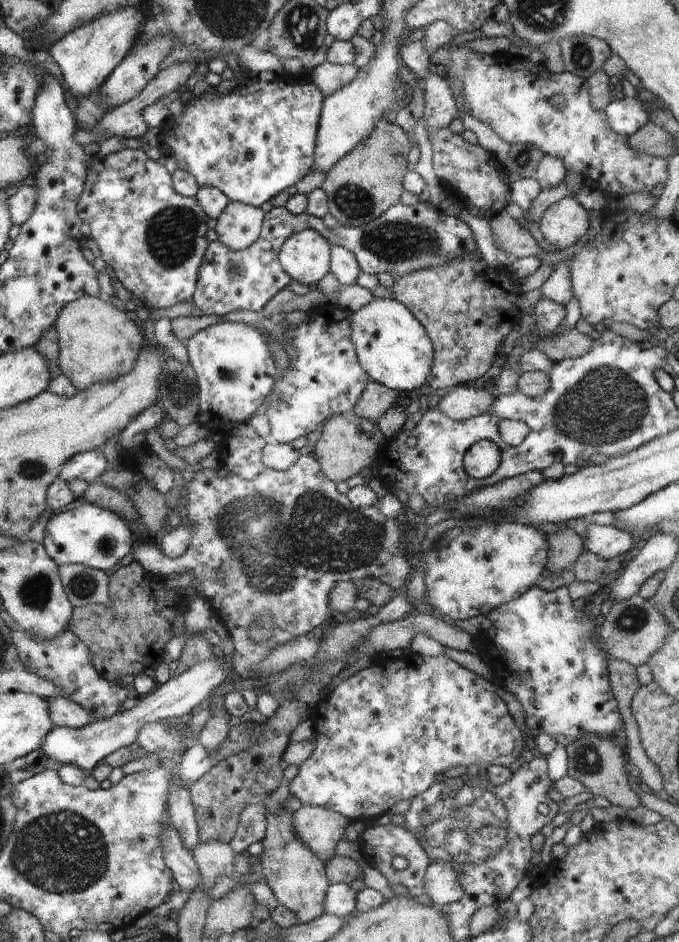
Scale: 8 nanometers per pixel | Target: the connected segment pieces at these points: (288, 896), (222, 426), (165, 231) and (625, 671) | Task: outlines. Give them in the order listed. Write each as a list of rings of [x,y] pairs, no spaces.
[[[285,781],[264,800],[267,826],[260,854],[261,873],[279,904],[293,911],[301,924],[308,924],[325,913],[324,900],[330,883],[325,863],[312,854],[310,848],[296,835],[292,810],[283,805],[290,796],[289,783]]]
[[[285,315],[275,316],[272,320],[263,316],[262,322],[255,326],[250,323],[222,321],[196,332],[188,340],[189,362],[194,368],[199,388],[197,420],[212,433],[226,435],[236,424],[249,422],[272,391],[278,369],[270,346],[264,340],[264,333],[268,332],[281,340],[280,334],[287,327],[283,323]]]
[[[142,147],[121,149],[110,155],[96,155],[88,165],[83,191],[80,218],[90,226],[90,237],[98,244],[102,260],[114,270],[122,286],[150,310],[170,308],[178,302],[190,301],[209,245],[206,236],[209,217],[195,198],[182,196],[174,190],[171,175],[165,166],[150,160]]]
[[[609,659],[608,662],[609,681],[618,702],[621,717],[626,718],[630,712],[630,700],[632,700],[636,690],[640,688],[636,677],[636,667],[626,664],[621,660]]]

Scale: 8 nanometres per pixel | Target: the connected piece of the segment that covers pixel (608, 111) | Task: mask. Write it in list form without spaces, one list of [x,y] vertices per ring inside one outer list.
[[[638,97],[610,101],[603,110],[607,123],[616,134],[629,137],[649,121],[649,114]]]

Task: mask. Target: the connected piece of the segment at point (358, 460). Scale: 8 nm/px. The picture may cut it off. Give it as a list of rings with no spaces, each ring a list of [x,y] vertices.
[[[353,413],[338,414],[324,422],[320,439],[315,442],[314,457],[320,463],[322,474],[333,483],[348,480],[375,463],[384,443],[384,436],[376,421],[360,418]]]

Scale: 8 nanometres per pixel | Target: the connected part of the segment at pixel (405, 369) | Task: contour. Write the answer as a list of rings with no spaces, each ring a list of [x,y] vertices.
[[[373,297],[350,316],[350,340],[358,362],[370,380],[397,392],[426,384],[432,370],[434,349],[426,329],[396,299]]]

